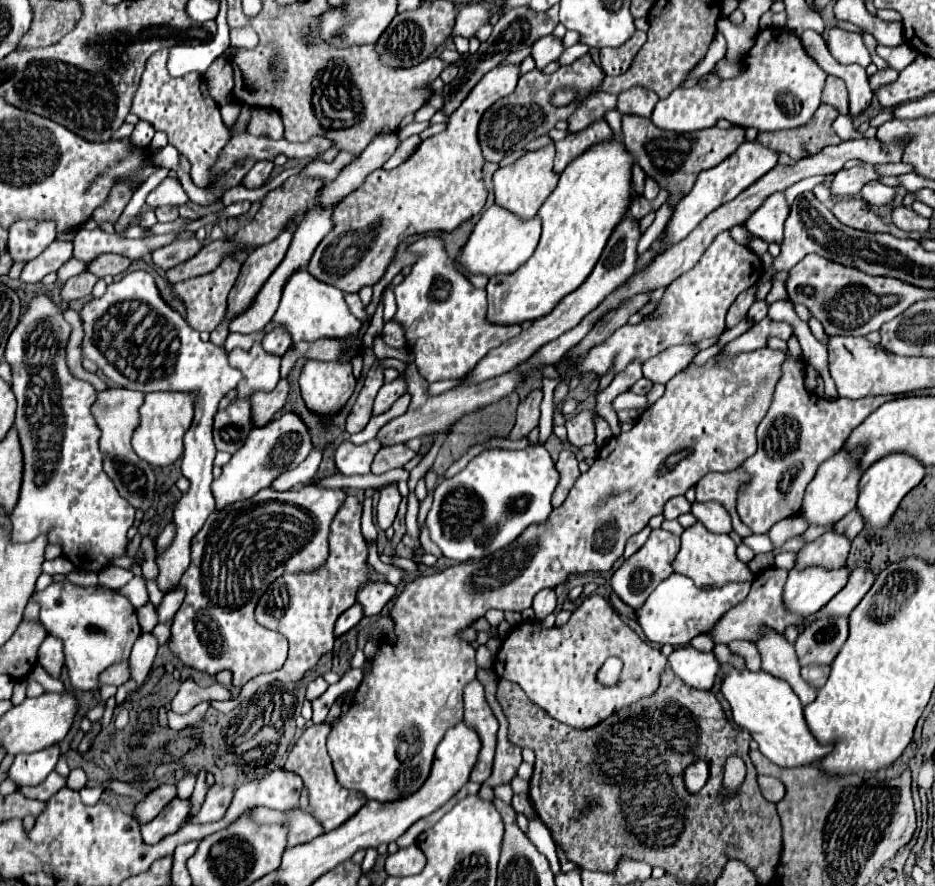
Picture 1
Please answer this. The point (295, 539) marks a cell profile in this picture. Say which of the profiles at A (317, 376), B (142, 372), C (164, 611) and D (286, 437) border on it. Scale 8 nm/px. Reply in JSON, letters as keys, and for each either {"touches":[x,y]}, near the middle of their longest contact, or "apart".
{"A":"apart","B":{"touches":[190,547]},"C":{"touches":[182,600]},"D":{"touches":[245,499]}}

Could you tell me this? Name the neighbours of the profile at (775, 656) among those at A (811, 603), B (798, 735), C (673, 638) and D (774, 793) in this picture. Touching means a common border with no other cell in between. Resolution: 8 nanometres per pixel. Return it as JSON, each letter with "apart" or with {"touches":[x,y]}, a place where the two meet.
{"A":"apart","B":{"touches":[786,683]},"C":"apart","D":"apart"}

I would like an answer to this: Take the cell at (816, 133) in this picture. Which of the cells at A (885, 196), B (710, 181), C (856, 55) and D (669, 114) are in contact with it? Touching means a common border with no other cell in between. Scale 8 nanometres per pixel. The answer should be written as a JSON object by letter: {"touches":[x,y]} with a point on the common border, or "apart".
{"A":"apart","B":{"touches":[766,146]},"C":"apart","D":{"touches":[793,127]}}

